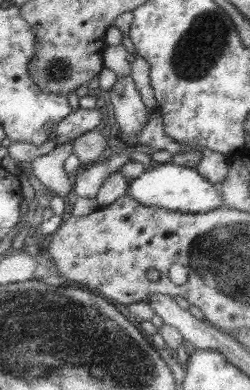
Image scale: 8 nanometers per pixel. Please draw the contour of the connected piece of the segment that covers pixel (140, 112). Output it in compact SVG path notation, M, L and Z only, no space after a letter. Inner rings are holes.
M129 75L117 78L113 86L107 91L108 103L113 107L113 115L122 133L128 133L132 139L145 125L148 110L141 102L139 93Z

